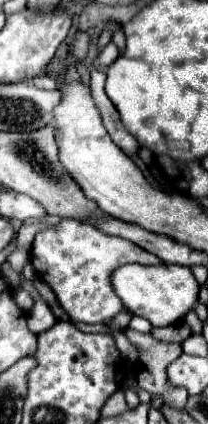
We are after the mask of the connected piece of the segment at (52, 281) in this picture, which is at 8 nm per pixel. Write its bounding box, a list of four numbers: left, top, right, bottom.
[31,219,161,323]

